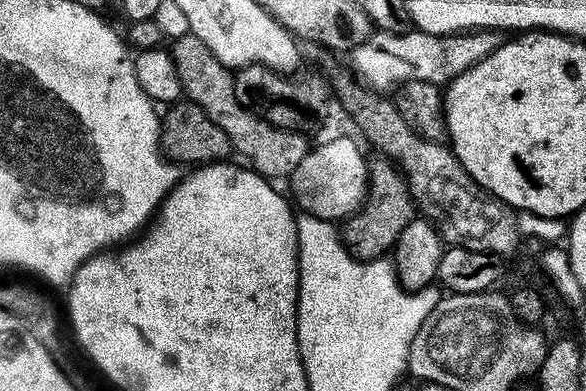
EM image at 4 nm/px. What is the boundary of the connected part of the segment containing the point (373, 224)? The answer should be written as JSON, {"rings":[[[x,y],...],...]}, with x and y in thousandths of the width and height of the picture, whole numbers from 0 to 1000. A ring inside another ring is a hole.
{"rings":[[[638,402],[625,407],[630,458],[625,514],[582,578],[585,627],[616,670],[635,670],[640,660],[666,652],[684,593],[691,593],[695,575],[712,555],[712,529],[701,509],[688,437],[666,404]]]}

